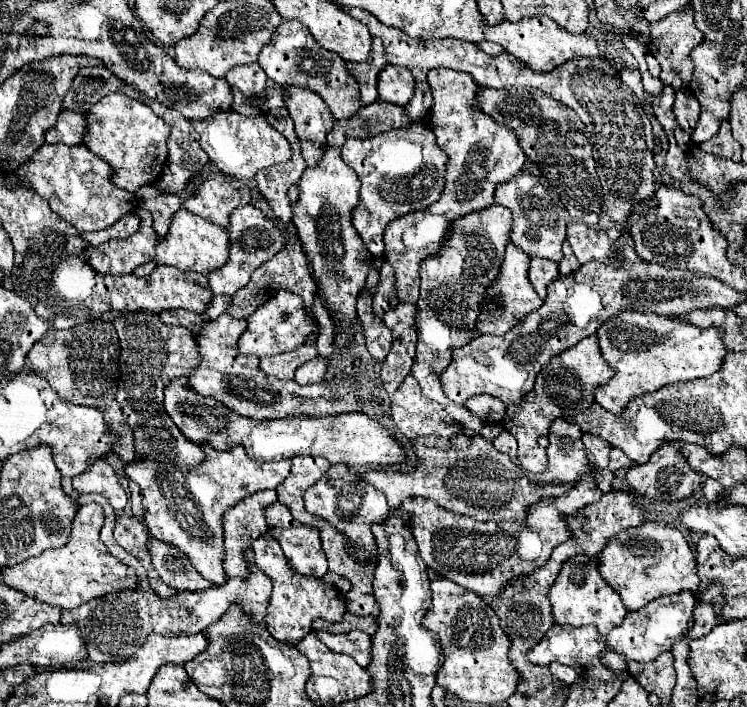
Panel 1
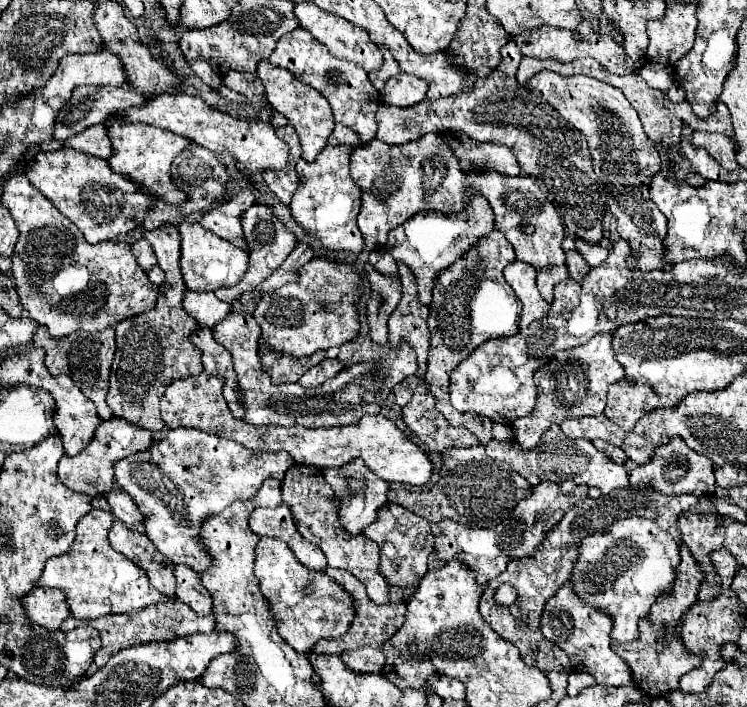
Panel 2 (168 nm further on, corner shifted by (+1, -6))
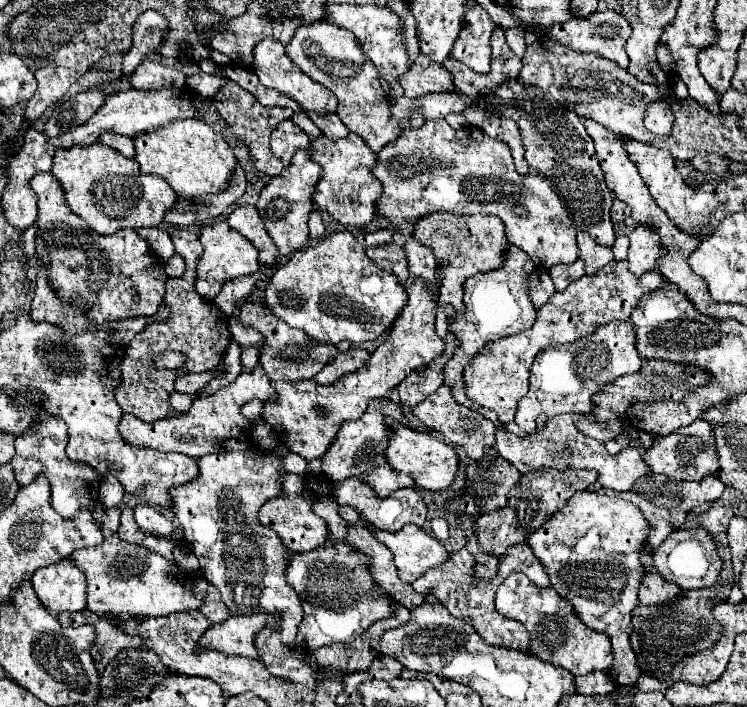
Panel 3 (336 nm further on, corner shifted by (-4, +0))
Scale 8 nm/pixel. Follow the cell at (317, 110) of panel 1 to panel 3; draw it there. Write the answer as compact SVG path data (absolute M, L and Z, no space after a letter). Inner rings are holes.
M263 40L257 44L255 48L255 60L253 60L253 72L259 76L259 82L265 88L273 88L279 90L281 94L287 94L289 98L293 98L303 112L315 112L319 116L327 116L333 114L337 108L337 98L331 90L327 90L325 86L321 86L319 82L311 80L307 74L303 74L287 56L285 46L275 42L275 40Z

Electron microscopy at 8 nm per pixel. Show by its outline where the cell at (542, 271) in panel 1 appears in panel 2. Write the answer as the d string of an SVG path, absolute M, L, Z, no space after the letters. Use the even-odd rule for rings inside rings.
M550 266L538 272L538 290L546 302L554 300L554 286L568 278L566 266Z

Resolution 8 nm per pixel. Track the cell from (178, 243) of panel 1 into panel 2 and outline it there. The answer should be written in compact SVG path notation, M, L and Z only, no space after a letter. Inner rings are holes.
M182 222L178 230L182 236L182 276L188 290L214 292L218 288L236 286L236 282L242 280L248 270L248 254L244 250L202 228L198 222Z

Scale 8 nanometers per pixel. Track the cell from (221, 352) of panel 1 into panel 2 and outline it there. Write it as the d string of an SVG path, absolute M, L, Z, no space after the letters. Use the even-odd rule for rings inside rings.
M230 312L214 328L214 338L220 342L234 360L234 372L240 384L240 396L246 408L244 420L254 426L304 426L304 428L330 428L358 424L364 414L378 414L392 394L392 388L404 378L412 376L418 370L416 354L408 342L402 342L398 350L388 350L388 356L382 360L358 362L342 370L342 374L330 378L318 388L302 388L300 384L272 384L270 376L262 370L258 358L258 340L260 326L248 312Z

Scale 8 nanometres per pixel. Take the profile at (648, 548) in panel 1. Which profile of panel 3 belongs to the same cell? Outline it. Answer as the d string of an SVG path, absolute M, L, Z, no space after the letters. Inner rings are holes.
M589 490L577 492L527 542L543 562L551 588L573 604L589 628L611 636L615 656L611 676L615 682L635 684L641 670L629 642L633 632L631 612L637 606L637 590L643 580L641 556L653 552L647 544L647 520L641 510L621 498L597 496Z

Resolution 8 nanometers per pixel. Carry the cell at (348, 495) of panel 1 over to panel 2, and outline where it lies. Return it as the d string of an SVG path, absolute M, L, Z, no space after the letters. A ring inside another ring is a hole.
M360 458L348 462L340 468L326 468L326 470L322 470L322 476L334 488L334 494L340 502L340 510L338 510L340 524L350 534L360 534L362 528L366 528L370 522L374 522L378 508L388 502L386 494L390 490L390 484L384 482L382 478L378 478L374 472L370 472L370 468Z

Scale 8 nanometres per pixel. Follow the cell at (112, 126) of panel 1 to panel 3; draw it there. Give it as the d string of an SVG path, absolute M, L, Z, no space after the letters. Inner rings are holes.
M187 118L187 120L175 120L163 128L157 128L155 132L143 132L143 136L135 136L135 160L141 168L143 174L157 174L161 176L175 194L179 194L181 198L197 198L197 196L205 196L205 194L213 194L213 192L221 192L227 186L227 178L235 168L235 156L231 146L221 138L221 134L217 134L215 130L211 130L203 120L199 118Z

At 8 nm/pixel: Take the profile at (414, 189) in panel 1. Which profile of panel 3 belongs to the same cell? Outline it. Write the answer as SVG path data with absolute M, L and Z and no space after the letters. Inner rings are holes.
M429 120L423 124L423 128L405 128L401 130L399 138L393 140L391 144L385 144L379 152L377 152L377 164L373 166L373 172L375 178L383 184L383 194L381 198L377 200L377 214L387 220L387 224L391 228L401 228L401 226L407 226L411 224L413 220L429 214L429 212L451 212L451 214L493 214L493 216L499 216L507 228L507 240L519 248L523 248L523 252L529 254L529 258L539 266L539 268L551 268L555 264L571 264L577 260L579 252L577 252L577 242L575 242L575 236L577 236L577 230L573 228L573 222L569 218L569 212L565 208L565 204L561 202L561 198L553 192L553 188L549 186L549 182L543 178L543 176L537 176L537 174L519 174L515 170L515 164L513 164L513 156L511 156L511 150L505 142L499 142L499 140L493 140L489 138L483 130L479 128L473 128L473 126L467 126L467 128L461 128L461 130L453 130L445 120Z

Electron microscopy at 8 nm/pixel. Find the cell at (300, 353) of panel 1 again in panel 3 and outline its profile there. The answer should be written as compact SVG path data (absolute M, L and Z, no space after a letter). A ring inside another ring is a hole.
M245 302L239 308L239 318L247 320L249 326L257 328L265 336L265 350L261 354L261 366L271 380L299 382L299 380L313 378L337 354L337 348L333 344L319 344L317 340L309 338L305 332L287 326L283 320L273 316L273 312L265 304Z

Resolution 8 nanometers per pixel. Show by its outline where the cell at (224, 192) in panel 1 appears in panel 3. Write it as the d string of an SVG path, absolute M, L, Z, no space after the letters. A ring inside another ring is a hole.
M237 206L233 212L227 214L225 222L231 228L239 230L241 236L245 236L259 250L261 264L277 264L279 262L277 248L275 248L273 240L269 238L267 230L263 228L255 206Z

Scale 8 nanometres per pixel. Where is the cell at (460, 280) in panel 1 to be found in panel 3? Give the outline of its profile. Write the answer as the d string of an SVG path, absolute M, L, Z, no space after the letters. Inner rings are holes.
M511 244L511 248L507 248L507 260L503 260L503 268L495 268L495 272L481 272L479 276L473 276L471 280L467 280L467 284L463 288L465 312L455 312L449 318L449 332L459 340L459 346L455 348L451 360L443 368L445 384L451 388L455 400L459 404L465 404L467 408L487 416L497 426L499 426L499 420L497 420L493 410L487 410L487 408L471 402L465 396L463 368L465 368L465 364L469 364L479 354L479 350L487 342L519 334L519 332L533 326L535 308L533 308L531 298L527 294L527 274L533 270L535 270L535 264L529 260L529 256L521 248L515 248Z

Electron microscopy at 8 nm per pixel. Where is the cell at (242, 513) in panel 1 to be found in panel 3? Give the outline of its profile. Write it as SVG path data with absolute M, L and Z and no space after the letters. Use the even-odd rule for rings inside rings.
M251 448L249 452L215 452L201 456L197 462L199 476L189 484L173 488L171 496L173 496L173 514L183 526L185 540L191 544L193 554L197 556L203 576L221 592L221 600L225 602L231 614L263 612L269 616L279 616L279 628L263 628L255 636L255 648L263 664L267 666L267 670L275 670L275 676L291 680L293 684L301 682L307 686L315 686L315 672L311 672L311 668L307 668L307 664L299 660L299 656L303 656L303 648L297 648L295 642L303 610L297 592L291 590L285 582L285 564L289 550L281 544L281 538L273 530L265 528L257 518L261 504L283 494L283 484L279 484L279 472L285 472L283 464L271 454L261 454L259 448Z

